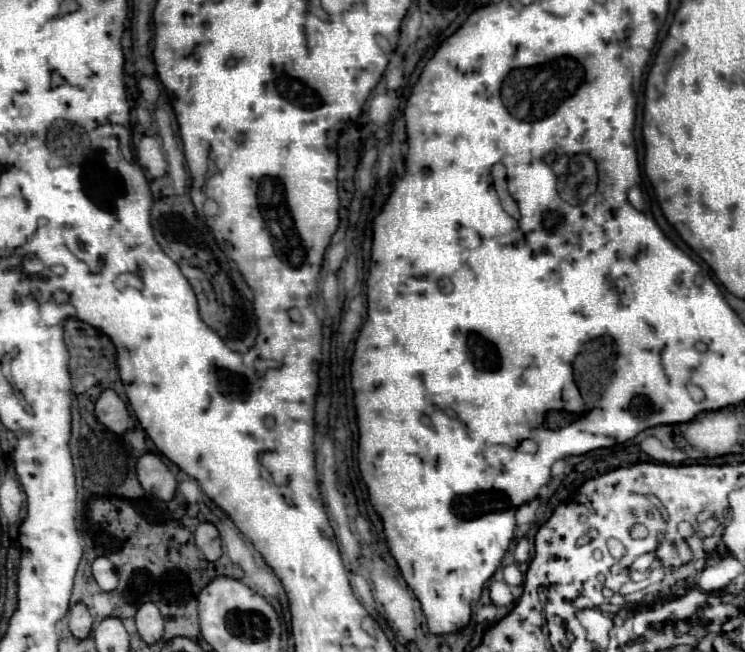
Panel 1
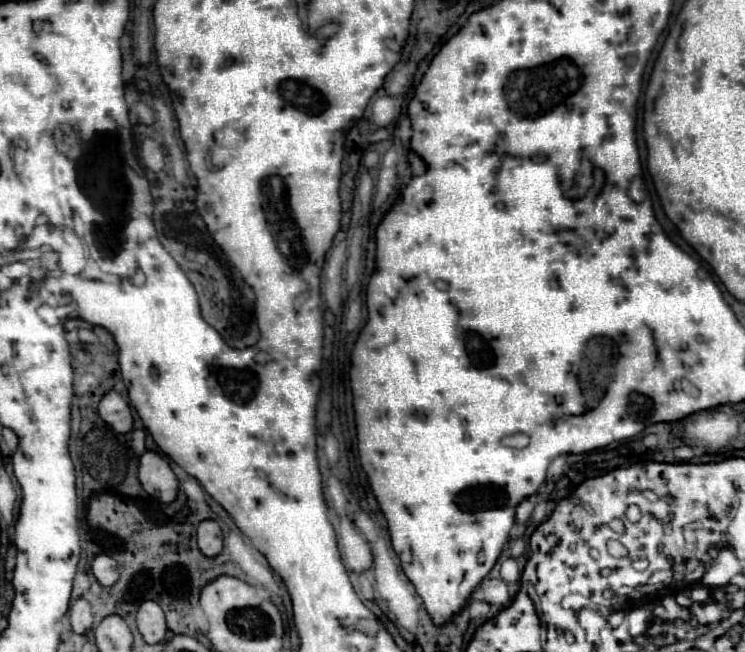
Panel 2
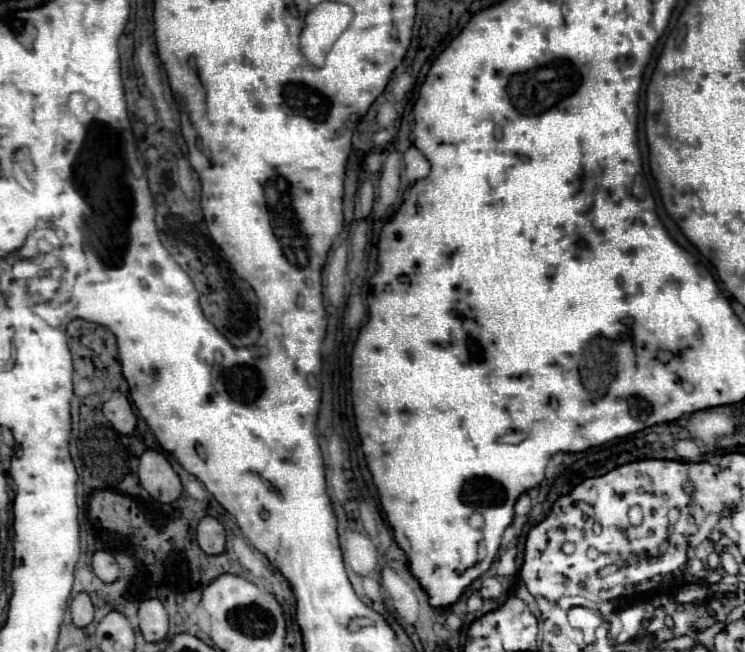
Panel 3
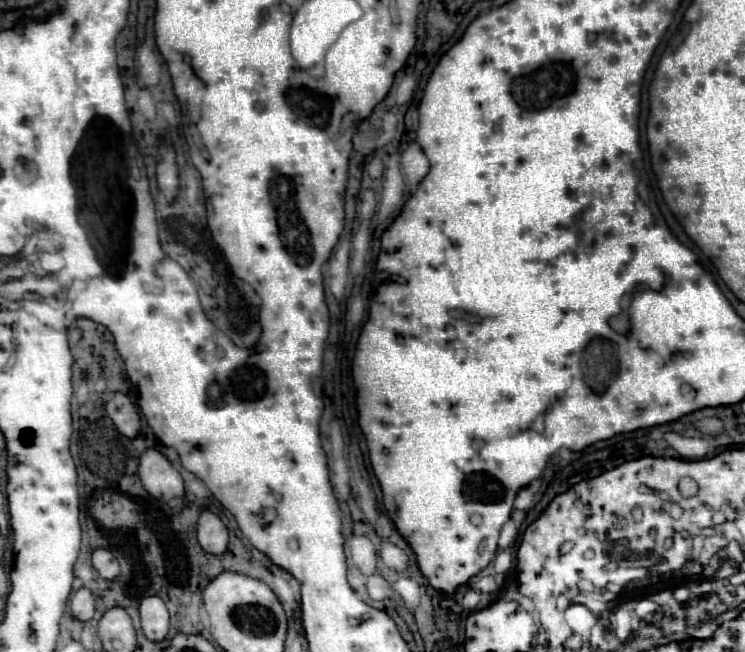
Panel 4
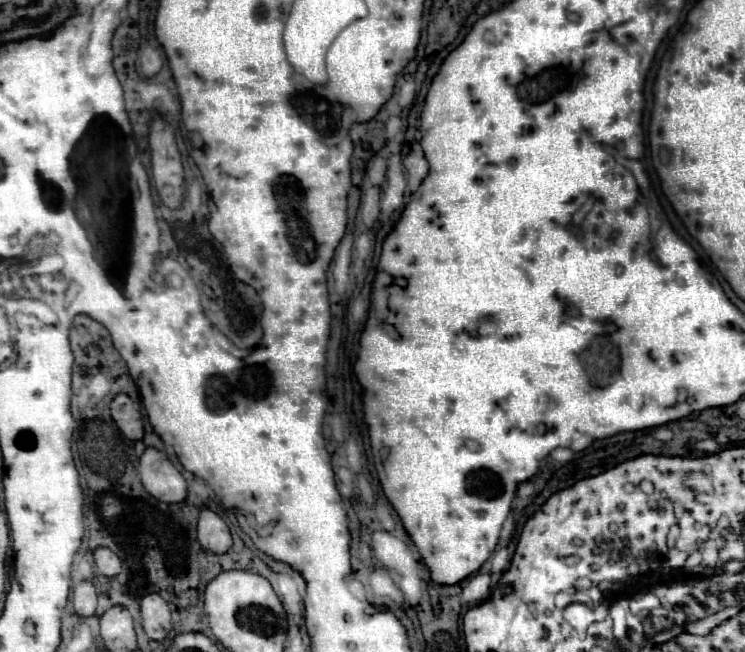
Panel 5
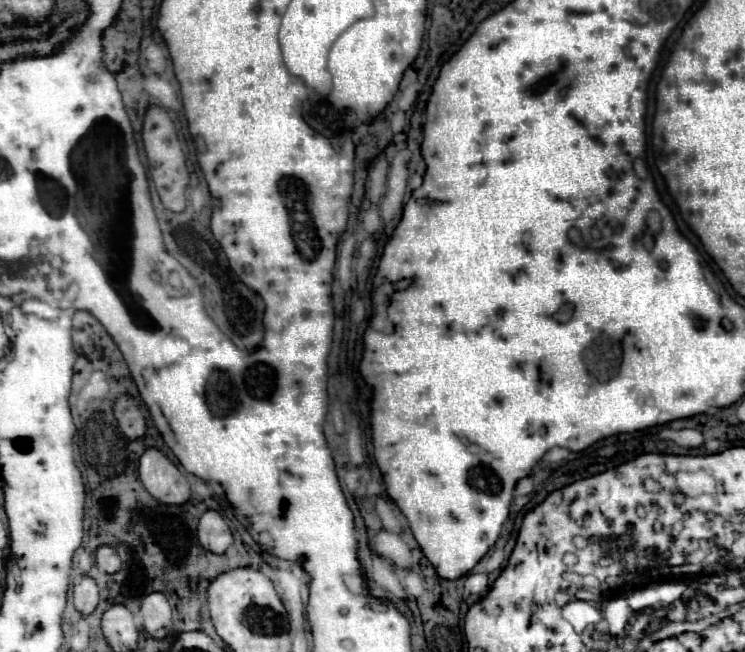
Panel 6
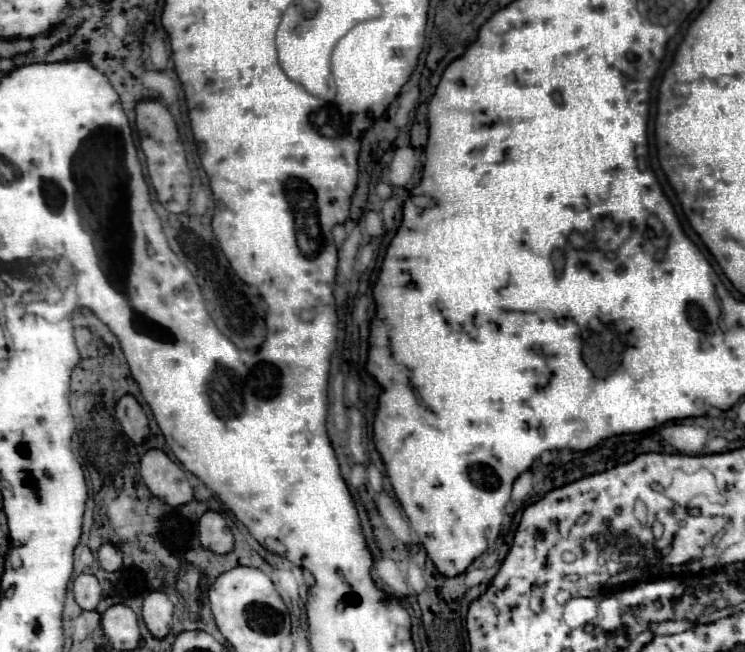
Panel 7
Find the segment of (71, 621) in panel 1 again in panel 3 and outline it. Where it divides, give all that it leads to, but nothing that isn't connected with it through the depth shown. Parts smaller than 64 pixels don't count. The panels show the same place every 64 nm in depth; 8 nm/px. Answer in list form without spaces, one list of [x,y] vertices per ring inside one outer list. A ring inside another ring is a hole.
[[[80,592],[72,598],[72,604],[70,604],[70,612],[72,612],[72,620],[76,626],[88,626],[94,618],[94,606],[92,606],[92,600],[86,592]]]

